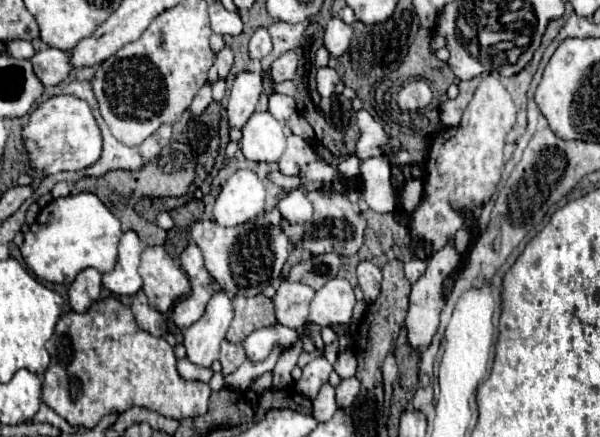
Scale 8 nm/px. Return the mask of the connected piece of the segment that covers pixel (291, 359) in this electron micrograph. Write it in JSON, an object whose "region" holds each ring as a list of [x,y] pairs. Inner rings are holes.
{"region":[[[300,337],[291,350],[282,353],[279,357],[273,370],[273,388],[282,389],[293,381],[291,371],[297,365],[297,360],[302,353],[303,339],[304,337]]]}

